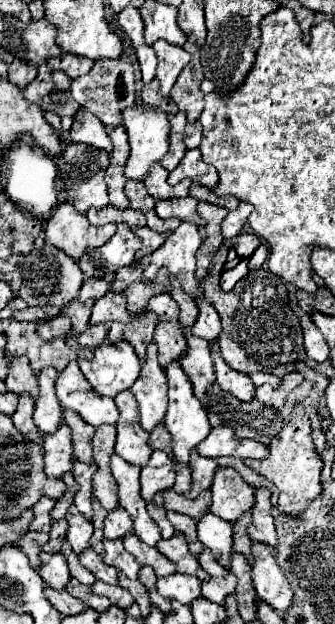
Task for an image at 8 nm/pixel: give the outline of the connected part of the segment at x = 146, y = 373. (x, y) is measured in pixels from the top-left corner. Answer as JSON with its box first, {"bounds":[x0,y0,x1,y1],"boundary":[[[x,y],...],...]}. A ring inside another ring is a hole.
{"bounds":[130,342,168,432],"boundary":[[[156,342],[148,344],[146,358],[140,360],[140,364],[140,378],[132,384],[130,392],[138,402],[140,426],[150,432],[156,424],[162,422],[164,410],[168,408],[168,384],[164,378],[164,370],[156,360]]]}

